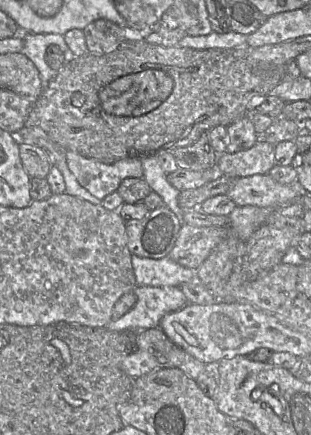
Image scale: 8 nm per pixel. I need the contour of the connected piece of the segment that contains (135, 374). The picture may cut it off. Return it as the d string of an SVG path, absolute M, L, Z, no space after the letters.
M159 327L137 332L136 349L123 360L122 370L135 379L162 368L180 369L193 380L206 370L204 363L171 342Z

